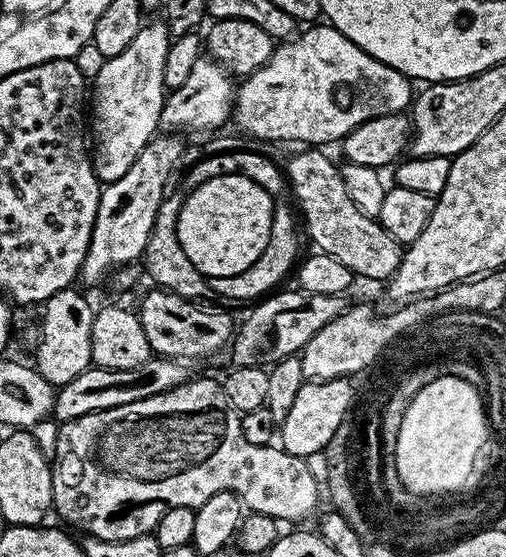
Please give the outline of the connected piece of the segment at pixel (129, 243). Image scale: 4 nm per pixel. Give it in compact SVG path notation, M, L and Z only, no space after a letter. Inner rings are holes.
M159 133L141 149L137 161L129 165L125 177L106 184L99 192L97 221L93 225L93 237L85 253L82 282L99 283L120 267L136 262L144 254L149 233L154 228L159 206L168 194L167 182L175 171L175 166L183 159L183 143L175 133Z

